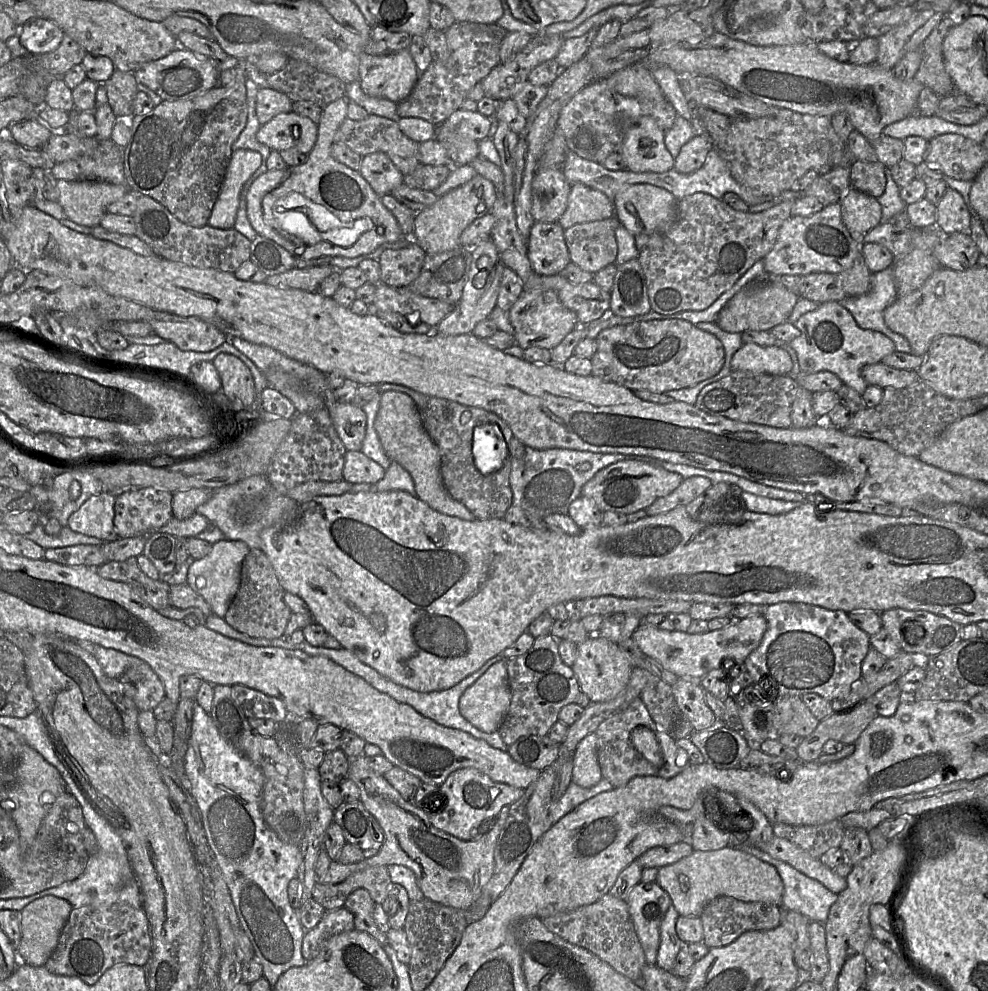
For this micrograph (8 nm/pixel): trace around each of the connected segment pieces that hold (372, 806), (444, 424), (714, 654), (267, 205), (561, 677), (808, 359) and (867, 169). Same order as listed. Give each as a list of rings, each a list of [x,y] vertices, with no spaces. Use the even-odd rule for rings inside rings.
[[[362,754],[350,759],[348,777],[360,789],[360,802],[379,822],[384,832],[383,845],[375,856],[365,858],[360,862],[343,864],[332,860],[328,872],[324,877],[319,878],[318,882],[338,884],[352,874],[369,867],[403,865],[413,871],[417,885],[426,899],[455,909],[468,910],[493,875],[494,850],[500,831],[508,817],[509,806],[503,807],[498,815],[488,818],[487,825],[489,830],[487,832],[470,841],[460,840],[434,827],[426,814],[432,811],[429,808],[422,810],[414,806],[410,801],[406,801],[383,775],[376,773],[371,768],[370,758]]]
[[[379,384],[379,393],[386,391],[402,392],[415,402],[425,430],[439,449],[441,478],[449,495],[470,510],[476,519],[504,518],[513,502],[513,492],[509,482],[512,456],[506,454],[506,458],[501,460],[503,465],[500,469],[487,469],[493,472],[482,473],[476,466],[472,453],[472,437],[476,426],[487,423],[496,424],[501,429],[508,447],[513,435],[509,425],[493,412],[428,396],[403,385]]]
[[[752,615],[735,620],[729,626],[718,630],[690,634],[687,631],[659,629],[643,620],[631,638],[646,655],[656,659],[679,678],[699,681],[709,671],[719,668],[726,658],[743,663],[760,644],[767,626],[763,615]]]
[[[345,95],[338,100],[331,102],[323,107],[322,115],[318,125],[318,135],[313,149],[308,154],[308,159],[304,164],[297,166],[287,166],[284,170],[267,170],[265,173],[258,176],[248,187],[245,194],[247,217],[253,229],[258,235],[266,237],[278,245],[285,248],[295,258],[301,259],[315,259],[323,256],[341,256],[346,258],[355,258],[362,255],[370,254],[377,248],[386,243],[394,243],[399,241],[403,236],[395,216],[383,205],[378,194],[371,188],[369,183],[362,177],[362,175],[343,163],[338,162],[332,155],[332,145],[335,142],[335,135],[343,121],[347,118],[347,109],[350,100]],[[274,206],[283,207],[286,211],[275,213]]]
[[[549,633],[535,638],[533,646],[524,654],[506,659],[511,702],[497,732],[507,746],[521,737],[547,735],[564,706],[575,703],[586,708],[590,704],[572,667],[563,662],[558,645],[559,640]]]
[[[836,301],[821,304],[817,309],[802,315],[794,324],[800,330],[800,335],[791,340],[789,345],[797,354],[800,371],[832,372],[843,384],[860,395],[869,385],[861,375],[862,368],[879,363],[896,351],[895,344],[889,337],[878,331],[860,328],[852,314]]]
[[[855,159],[850,166],[851,186],[878,198],[886,189],[888,170],[889,168],[880,162],[864,162]]]

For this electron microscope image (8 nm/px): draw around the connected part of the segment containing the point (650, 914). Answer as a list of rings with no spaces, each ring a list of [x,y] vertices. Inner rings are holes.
[[[656,882],[638,883],[625,900],[646,964],[655,964],[660,944],[660,926],[673,907],[668,893]]]

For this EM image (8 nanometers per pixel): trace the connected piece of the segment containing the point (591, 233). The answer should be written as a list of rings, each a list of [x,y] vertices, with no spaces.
[[[613,216],[565,229],[571,263],[593,275],[607,265],[615,264],[618,252],[615,232],[620,225],[620,221]]]

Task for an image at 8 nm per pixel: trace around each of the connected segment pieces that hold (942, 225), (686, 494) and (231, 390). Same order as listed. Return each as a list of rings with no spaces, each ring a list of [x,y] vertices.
[[[948,187],[937,206],[936,225],[945,235],[968,232],[971,227],[971,213],[963,196]]]
[[[693,476],[684,479],[669,495],[658,498],[646,510],[648,516],[669,512],[677,507],[687,506],[695,498],[704,494],[713,482],[706,477]]]
[[[218,354],[212,364],[221,380],[221,390],[229,399],[234,411],[253,409],[257,406],[257,392],[250,369],[237,357]]]

